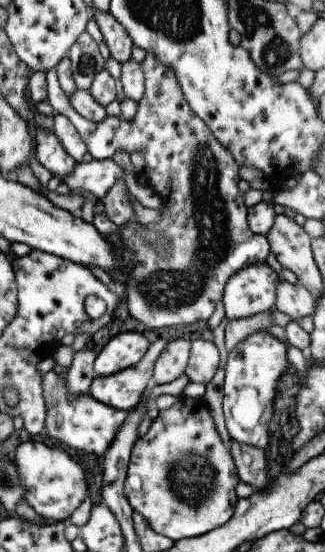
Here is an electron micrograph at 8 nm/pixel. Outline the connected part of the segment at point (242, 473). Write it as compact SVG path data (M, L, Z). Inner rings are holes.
M233 438L229 439L229 447L238 481L250 485L253 491L263 488L266 482L270 483L266 476L267 470L265 470L265 457L262 449L241 445Z

